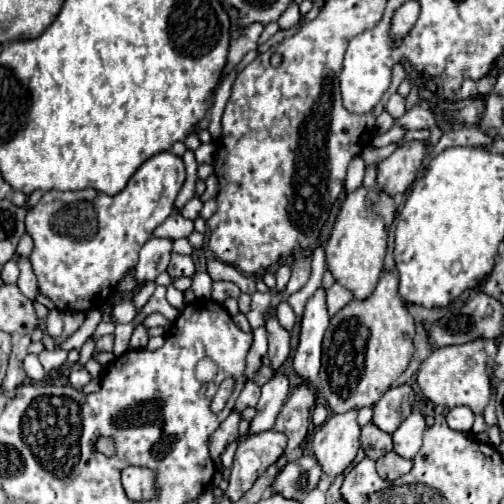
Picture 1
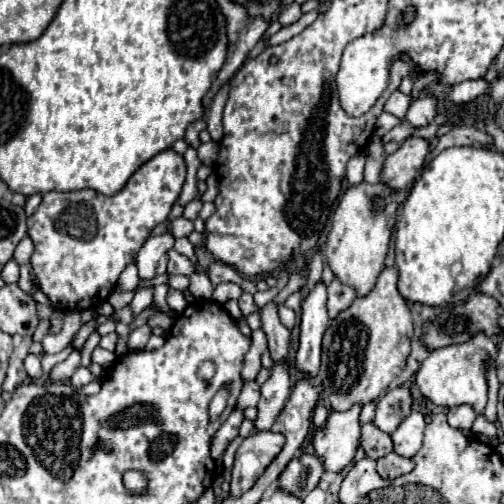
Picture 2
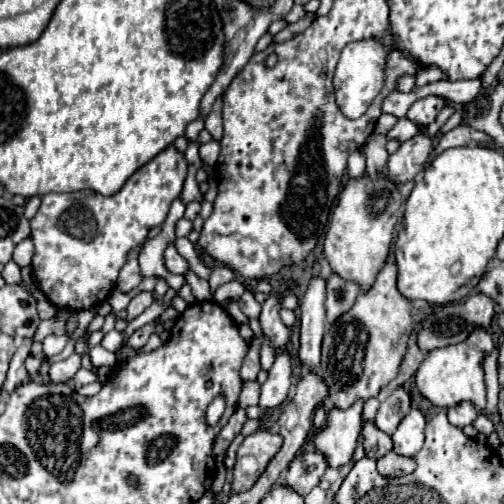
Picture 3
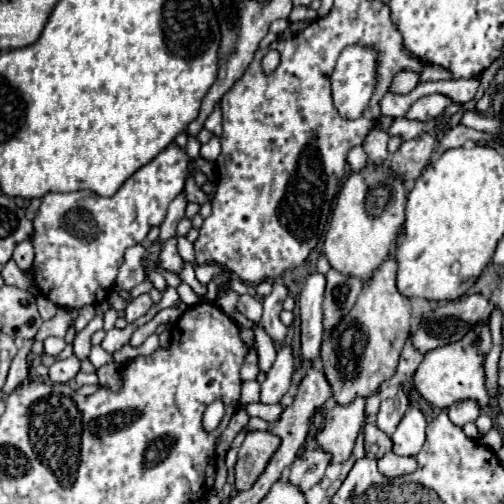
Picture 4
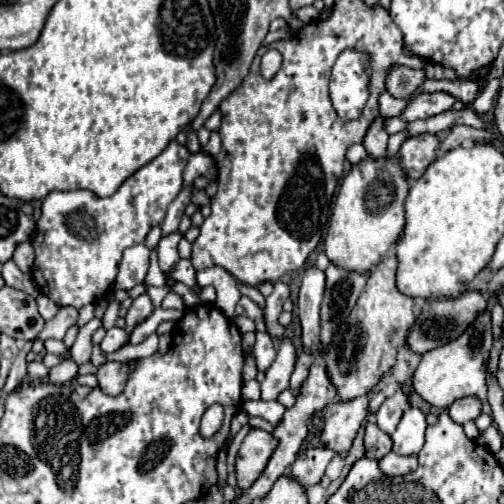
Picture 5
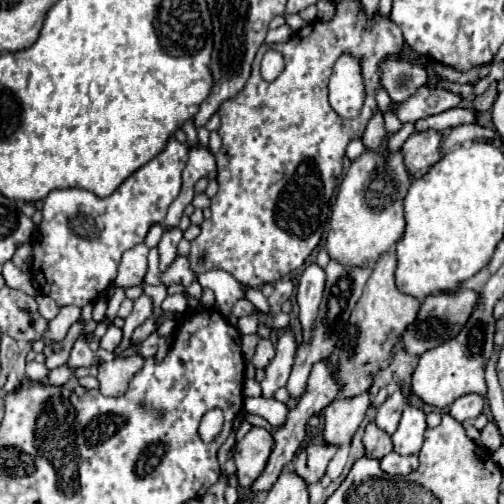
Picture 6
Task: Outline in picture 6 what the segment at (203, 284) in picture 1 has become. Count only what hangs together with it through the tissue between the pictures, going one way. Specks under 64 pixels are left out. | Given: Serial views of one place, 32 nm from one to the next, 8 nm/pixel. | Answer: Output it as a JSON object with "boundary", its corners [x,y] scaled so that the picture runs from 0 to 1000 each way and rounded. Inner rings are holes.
{"boundary":[[[349,508],[345,520],[333,528],[333,536],[321,540],[321,548],[317,548],[317,560],[325,567],[341,567],[341,563],[373,567],[381,556],[385,556],[385,544],[365,508]]]}

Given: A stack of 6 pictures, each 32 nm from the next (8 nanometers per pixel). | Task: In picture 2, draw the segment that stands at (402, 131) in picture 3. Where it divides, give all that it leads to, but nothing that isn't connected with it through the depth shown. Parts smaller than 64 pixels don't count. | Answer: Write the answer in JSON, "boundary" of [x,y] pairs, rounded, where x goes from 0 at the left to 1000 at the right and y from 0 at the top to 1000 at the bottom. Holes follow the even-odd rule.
{"boundary":[[[798,238],[790,250],[782,250],[782,254],[758,274],[758,282],[774,282],[774,278],[782,278],[782,282],[802,282],[806,274],[817,270],[817,262],[821,262],[817,246],[810,246],[806,238]]]}

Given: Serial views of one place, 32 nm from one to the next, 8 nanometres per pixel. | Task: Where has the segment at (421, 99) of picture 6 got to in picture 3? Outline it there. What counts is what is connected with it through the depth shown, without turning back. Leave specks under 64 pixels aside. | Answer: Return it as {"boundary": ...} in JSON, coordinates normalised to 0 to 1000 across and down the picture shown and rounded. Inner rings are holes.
{"boundary":[[[845,190],[845,194],[837,194],[837,198],[825,198],[825,202],[813,210],[806,234],[817,238],[817,242],[825,242],[825,246],[845,250],[845,246],[857,246],[857,242],[861,242],[861,234],[869,230],[869,222],[873,222],[881,210],[885,210],[885,198],[881,198],[877,190]]]}

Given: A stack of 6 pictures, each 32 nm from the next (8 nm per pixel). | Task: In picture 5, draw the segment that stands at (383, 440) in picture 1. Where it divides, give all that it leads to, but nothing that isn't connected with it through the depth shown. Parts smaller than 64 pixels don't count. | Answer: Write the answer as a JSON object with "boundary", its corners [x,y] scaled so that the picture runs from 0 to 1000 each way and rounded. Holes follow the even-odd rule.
{"boundary":[[[730,837],[722,857],[722,885],[730,909],[754,913],[778,893],[778,869],[766,857],[758,857],[742,837]]]}

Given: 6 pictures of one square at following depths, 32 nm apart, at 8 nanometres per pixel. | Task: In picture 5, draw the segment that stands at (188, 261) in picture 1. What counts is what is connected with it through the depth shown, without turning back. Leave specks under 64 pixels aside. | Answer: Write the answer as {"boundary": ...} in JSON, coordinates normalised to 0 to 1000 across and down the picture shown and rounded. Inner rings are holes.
{"boundary":[[[349,456],[349,460],[341,460],[341,464],[329,464],[329,468],[321,468],[321,476],[317,476],[317,484],[313,484],[313,516],[317,516],[317,532],[321,532],[321,540],[333,540],[333,536],[341,536],[341,528],[353,520],[353,500],[349,500],[349,488],[353,488],[353,480],[357,480],[357,472],[361,472],[361,464]]]}

